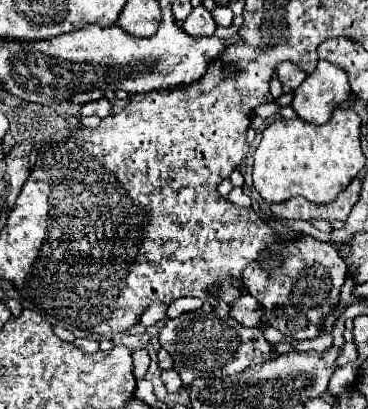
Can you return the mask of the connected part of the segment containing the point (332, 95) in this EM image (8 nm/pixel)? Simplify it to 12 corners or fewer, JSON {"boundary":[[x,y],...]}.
{"boundary":[[327,61],[293,91],[291,107],[321,125],[351,95],[347,73]]}

